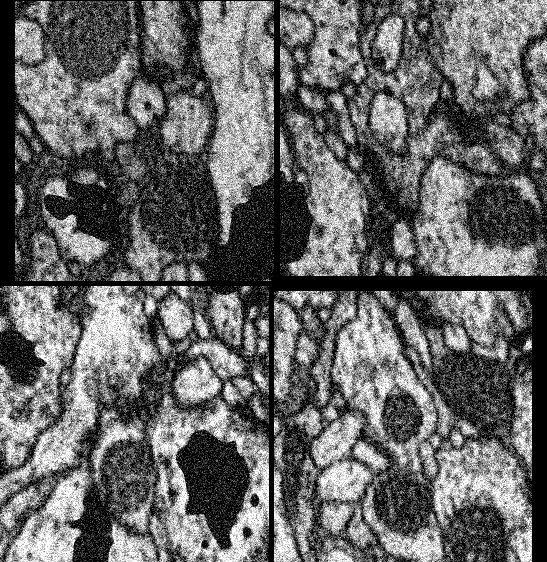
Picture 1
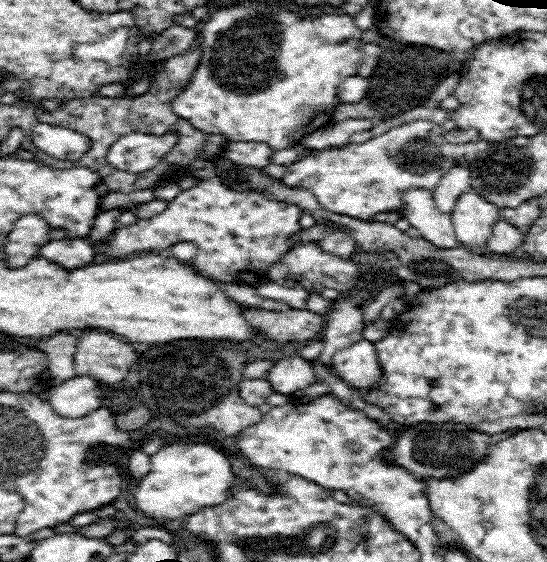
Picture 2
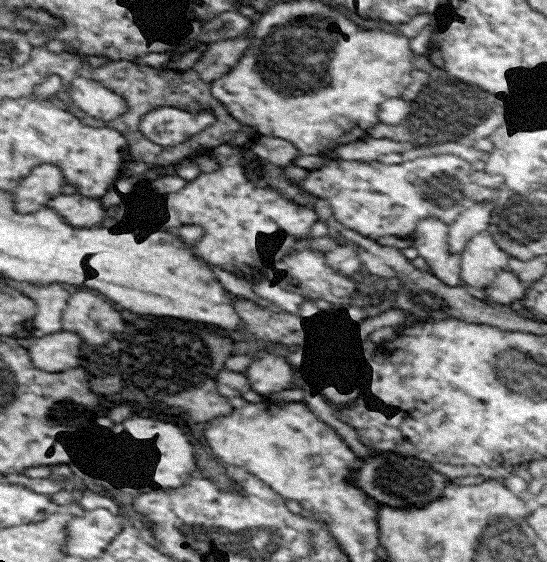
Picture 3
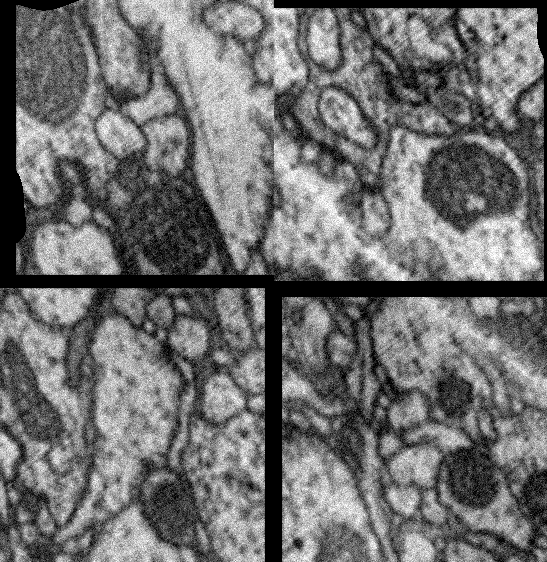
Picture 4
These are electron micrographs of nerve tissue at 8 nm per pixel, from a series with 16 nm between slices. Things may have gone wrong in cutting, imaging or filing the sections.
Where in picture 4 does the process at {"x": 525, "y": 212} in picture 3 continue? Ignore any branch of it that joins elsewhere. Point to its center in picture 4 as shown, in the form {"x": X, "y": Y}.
{"x": 468, "y": 484}

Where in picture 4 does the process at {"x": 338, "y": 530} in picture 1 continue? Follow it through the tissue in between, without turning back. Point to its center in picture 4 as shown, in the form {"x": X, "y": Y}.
{"x": 406, "y": 501}

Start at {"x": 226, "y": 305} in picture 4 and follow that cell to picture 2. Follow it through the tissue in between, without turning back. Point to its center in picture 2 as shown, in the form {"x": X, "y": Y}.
{"x": 293, "y": 326}

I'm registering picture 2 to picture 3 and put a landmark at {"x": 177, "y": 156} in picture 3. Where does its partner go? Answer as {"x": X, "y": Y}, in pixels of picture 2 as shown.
{"x": 152, "y": 180}

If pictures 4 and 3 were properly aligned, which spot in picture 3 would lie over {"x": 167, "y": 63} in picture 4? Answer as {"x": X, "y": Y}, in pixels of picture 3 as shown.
{"x": 22, "y": 274}

